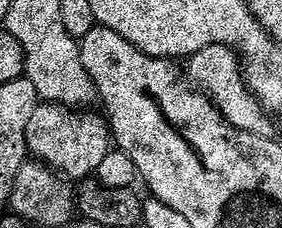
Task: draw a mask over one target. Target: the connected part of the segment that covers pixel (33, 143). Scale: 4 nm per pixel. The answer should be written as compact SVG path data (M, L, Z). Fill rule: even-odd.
M39 101L32 108L32 117L28 120L26 129L26 149L37 161L47 165L51 170L65 176L67 179L86 180L97 171L100 160L112 148L110 137L110 123L101 113L86 114L81 118L81 113L71 112L67 107L60 106L56 102Z

